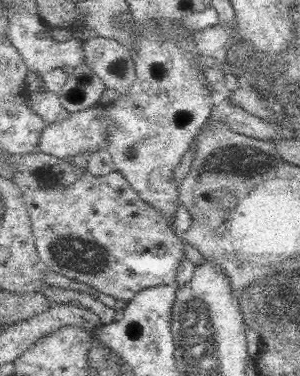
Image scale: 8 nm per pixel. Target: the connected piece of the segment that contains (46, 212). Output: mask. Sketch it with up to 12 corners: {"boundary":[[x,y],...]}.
{"boundary":[[119,170],[23,188],[40,262],[126,303],[183,239]]}

